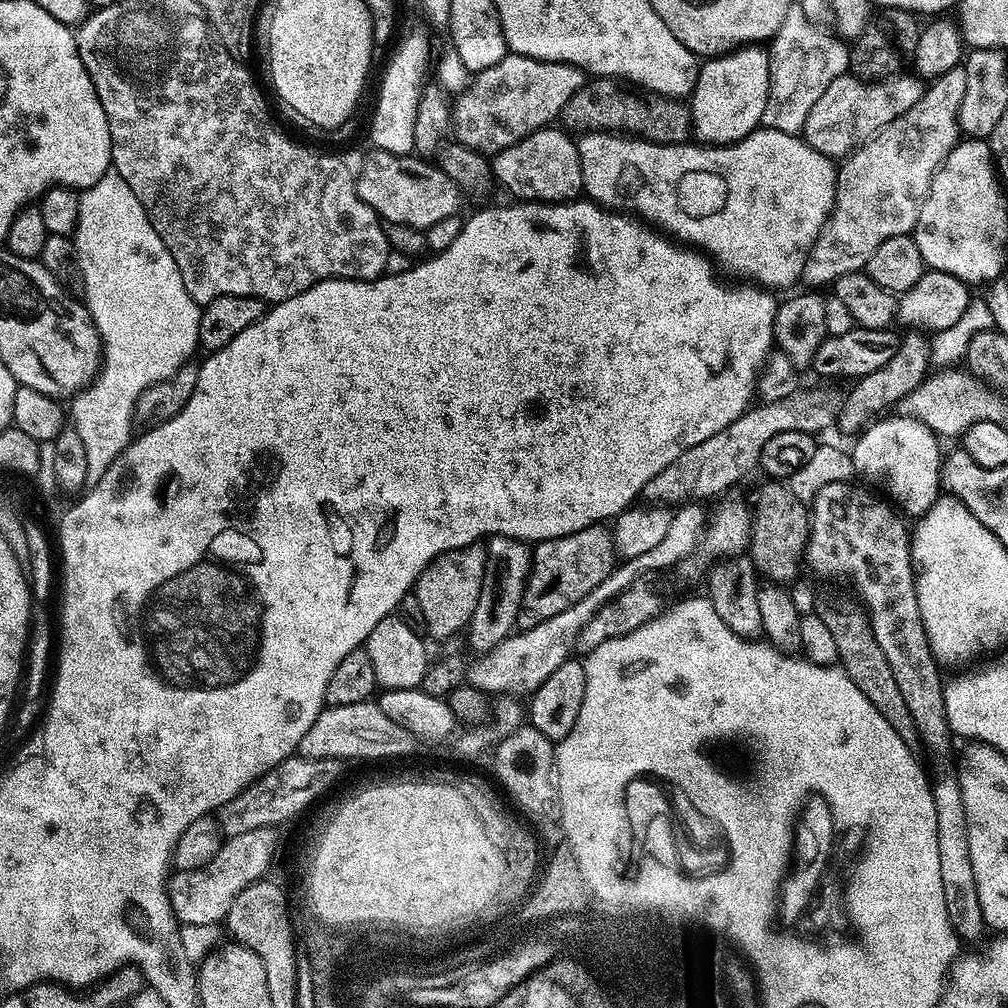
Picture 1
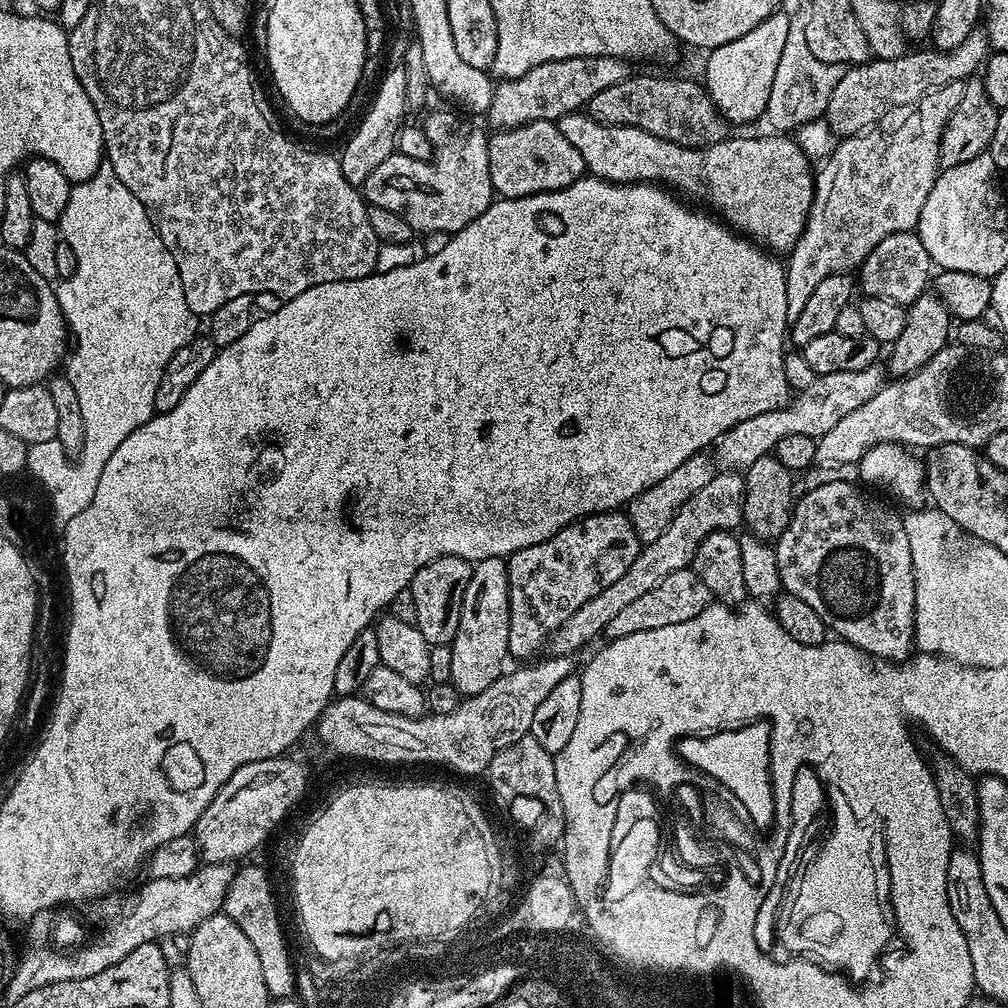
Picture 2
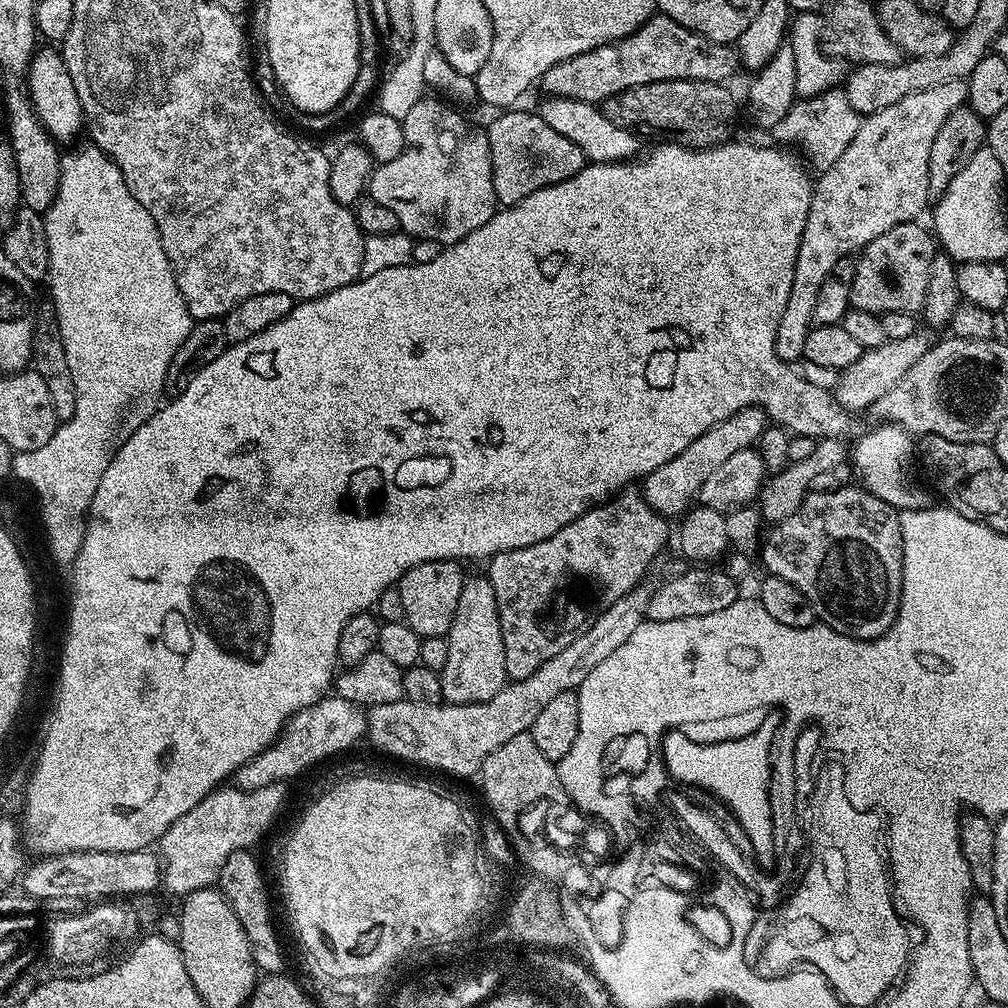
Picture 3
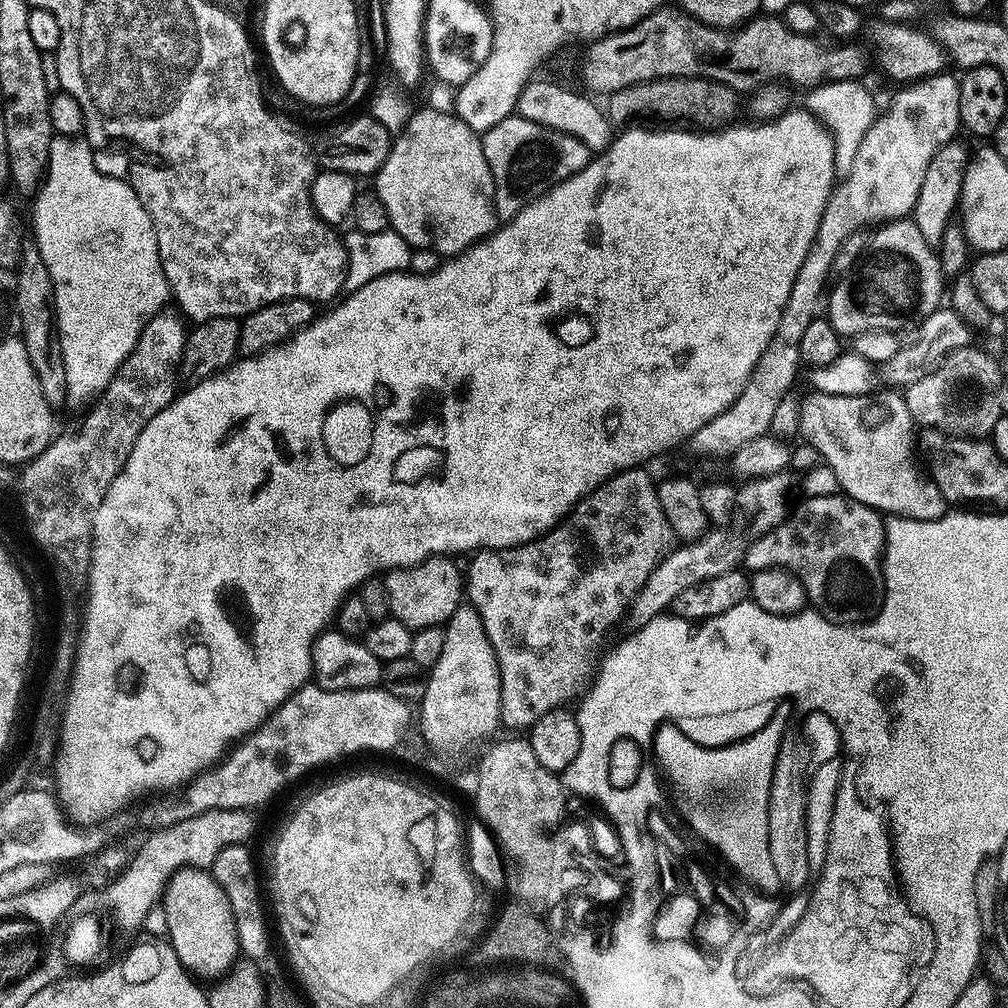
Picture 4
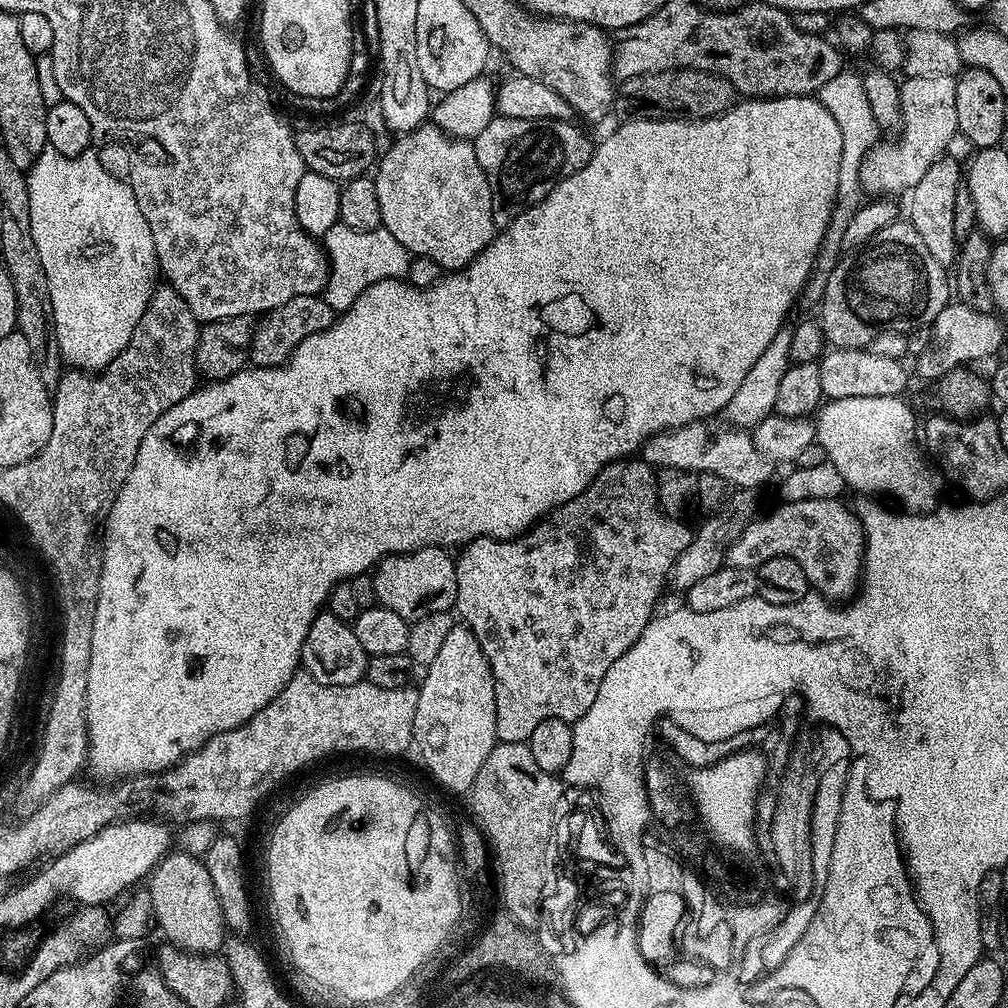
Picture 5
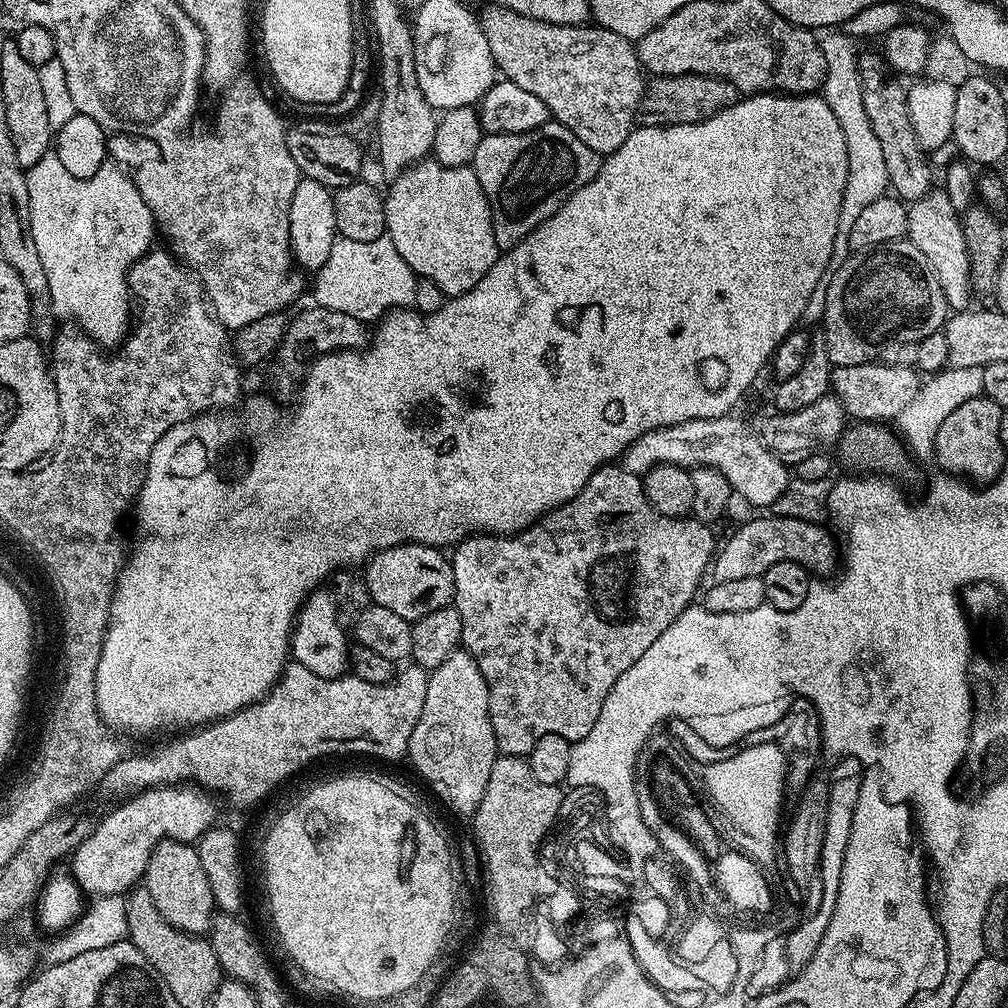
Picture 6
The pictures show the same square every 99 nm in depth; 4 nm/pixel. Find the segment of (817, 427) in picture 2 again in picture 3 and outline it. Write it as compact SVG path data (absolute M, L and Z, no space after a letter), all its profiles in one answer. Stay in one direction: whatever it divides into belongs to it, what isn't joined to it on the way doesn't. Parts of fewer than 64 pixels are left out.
M917 330L908 338L887 340L882 346L865 349L865 352L850 366L841 371L834 389L836 401L850 414L856 414L866 408L871 409L885 397L902 380L902 374L926 354L930 347L930 340L923 336L923 331Z

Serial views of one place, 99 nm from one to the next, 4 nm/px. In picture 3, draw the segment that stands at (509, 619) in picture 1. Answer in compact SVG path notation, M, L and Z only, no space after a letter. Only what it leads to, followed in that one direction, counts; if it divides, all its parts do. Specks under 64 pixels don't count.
M469 575L462 586L462 595L458 597L458 610L454 610L454 622L447 634L450 650L446 657L446 666L440 671L442 694L449 704L473 704L486 702L502 690L508 680L506 674L506 654L502 646L502 622L498 618L498 598L494 598L494 586L490 586L487 575Z

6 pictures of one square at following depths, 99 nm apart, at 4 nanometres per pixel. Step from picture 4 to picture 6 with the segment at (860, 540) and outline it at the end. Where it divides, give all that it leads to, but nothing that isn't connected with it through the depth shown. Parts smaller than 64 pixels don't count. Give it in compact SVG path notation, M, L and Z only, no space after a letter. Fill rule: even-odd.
M760 514L757 520L748 520L728 541L719 545L710 565L710 572L716 580L735 582L738 578L763 576L774 562L789 560L798 562L809 573L824 578L838 568L836 540L815 519L784 517ZM836 568L836 569L835 569ZM833 571L833 572L832 572ZM817 572L817 573L816 573ZM832 572L832 573L828 573Z

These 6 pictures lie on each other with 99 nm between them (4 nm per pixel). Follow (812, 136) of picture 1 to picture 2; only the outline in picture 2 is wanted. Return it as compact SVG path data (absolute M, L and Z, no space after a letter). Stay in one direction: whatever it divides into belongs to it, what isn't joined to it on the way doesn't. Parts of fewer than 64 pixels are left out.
M978 26L959 46L954 46L954 50L927 51L909 50L902 57L889 60L872 58L863 64L851 65L842 74L838 86L834 86L834 94L830 94L826 113L830 130L840 138L857 136L859 132L867 132L879 125L876 123L887 112L892 112L895 108L907 109L936 88L975 77L990 55L988 33Z

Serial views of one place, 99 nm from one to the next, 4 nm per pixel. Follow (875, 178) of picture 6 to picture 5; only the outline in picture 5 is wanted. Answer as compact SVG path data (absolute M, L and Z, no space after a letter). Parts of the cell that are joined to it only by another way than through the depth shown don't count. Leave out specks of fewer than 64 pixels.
M842 70L826 86L822 86L818 98L826 110L838 122L838 130L842 130L842 166L838 166L838 190L836 191L836 204L832 207L832 220L828 224L826 234L820 243L816 255L816 264L812 267L811 279L817 280L817 285L822 286L830 278L834 266L842 259L842 234L846 234L846 226L850 226L850 218L860 209L862 203L862 185L860 183L860 167L864 156L878 143L878 127L874 113L870 108L870 99L866 96L864 81L856 77L849 70Z

